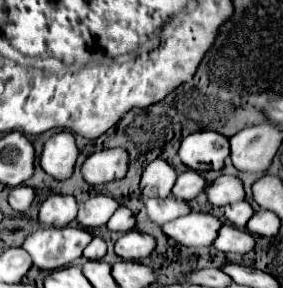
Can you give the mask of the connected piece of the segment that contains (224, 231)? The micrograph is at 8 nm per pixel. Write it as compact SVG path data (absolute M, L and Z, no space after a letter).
M223 225L219 229L219 235L215 237L215 243L213 243L213 247L219 251L239 253L239 255L251 251L253 245L255 245L253 235L243 229L235 229L233 225Z

